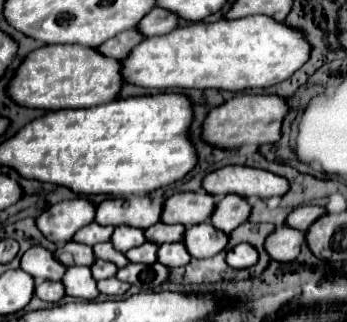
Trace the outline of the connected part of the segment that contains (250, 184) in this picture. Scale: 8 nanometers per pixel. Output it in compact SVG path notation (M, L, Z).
M223 167L203 179L203 189L215 197L235 193L243 197L269 199L273 195L285 195L287 187L289 183L281 175L253 167Z

